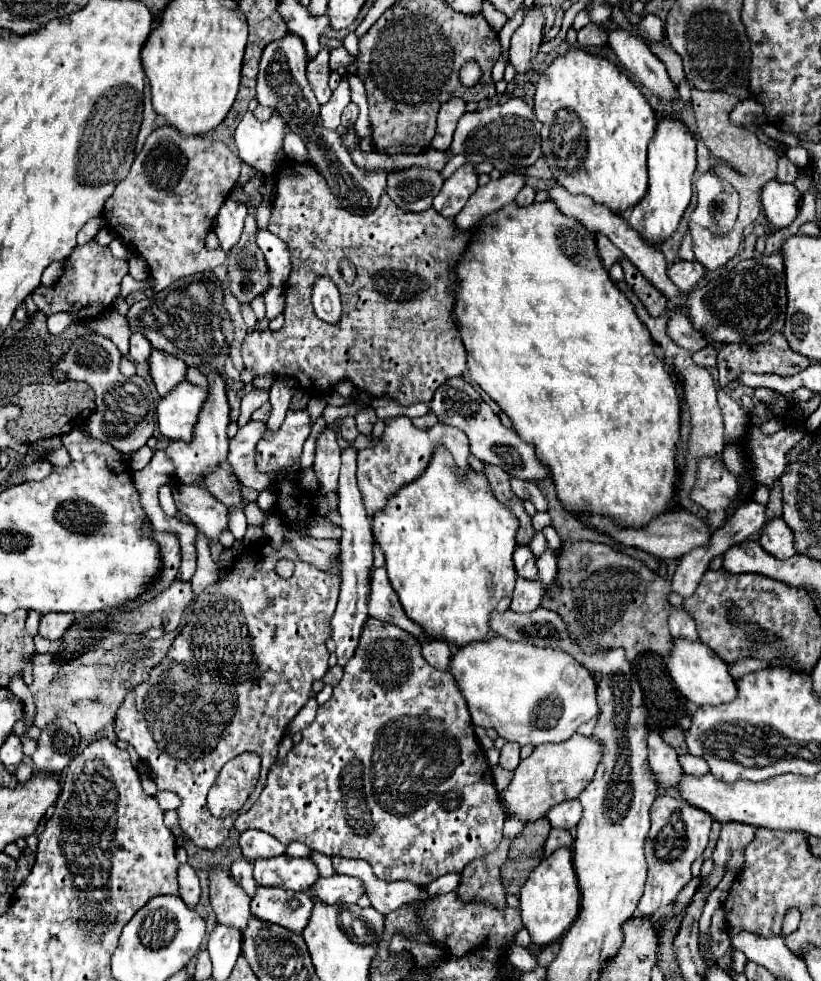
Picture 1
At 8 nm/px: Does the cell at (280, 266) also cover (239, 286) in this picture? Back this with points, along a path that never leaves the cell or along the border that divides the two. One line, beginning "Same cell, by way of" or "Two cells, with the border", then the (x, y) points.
Two cells, with the border (258, 226), (256, 228), (256, 242), (264, 253), (264, 258), (267, 262), (269, 287)

